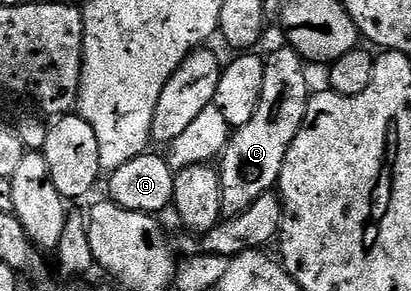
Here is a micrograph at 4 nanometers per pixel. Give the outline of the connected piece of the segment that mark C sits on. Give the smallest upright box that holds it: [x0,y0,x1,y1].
[217,48,307,216]

